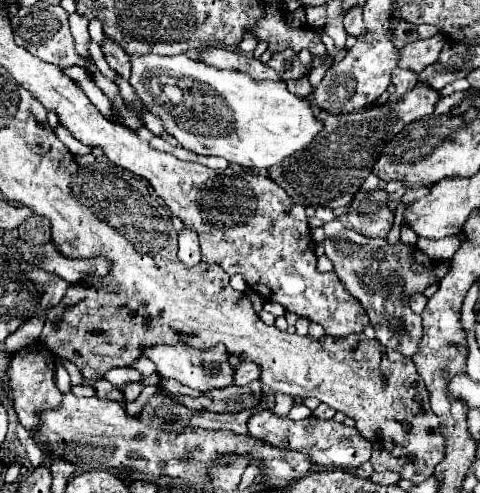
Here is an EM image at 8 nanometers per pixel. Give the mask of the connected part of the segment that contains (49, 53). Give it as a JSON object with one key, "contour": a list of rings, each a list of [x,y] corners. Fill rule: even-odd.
{"contour":[[[36,2],[32,6],[22,6],[18,14],[10,20],[14,42],[22,48],[26,48],[32,56],[50,62],[58,68],[66,68],[72,64],[80,64],[82,58],[74,50],[74,40],[68,28],[68,14],[62,6],[50,6],[46,2]]]}

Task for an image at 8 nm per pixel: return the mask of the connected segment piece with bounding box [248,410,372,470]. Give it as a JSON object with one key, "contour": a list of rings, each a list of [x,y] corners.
{"contour":[[[260,410],[252,414],[252,418],[248,420],[248,432],[250,436],[258,440],[266,440],[276,448],[288,448],[288,450],[302,452],[314,464],[326,466],[326,468],[346,468],[346,470],[358,468],[360,464],[368,462],[372,454],[372,444],[366,438],[362,438],[356,428],[348,428],[334,420],[320,420],[314,416],[292,422],[290,418],[280,418],[272,414],[270,410]]]}

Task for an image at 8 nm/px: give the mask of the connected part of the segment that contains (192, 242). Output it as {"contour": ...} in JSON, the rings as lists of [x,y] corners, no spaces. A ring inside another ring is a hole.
{"contour":[[[182,230],[180,232],[180,250],[178,250],[178,260],[184,266],[196,266],[200,262],[200,246],[196,240],[196,232],[192,230]]]}

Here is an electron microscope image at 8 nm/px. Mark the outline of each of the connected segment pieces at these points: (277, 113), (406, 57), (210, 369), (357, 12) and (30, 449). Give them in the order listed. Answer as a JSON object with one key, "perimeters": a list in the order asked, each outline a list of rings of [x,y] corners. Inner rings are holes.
{"perimeters":[[[[144,54],[144,56],[128,56],[130,58],[130,64],[132,64],[132,70],[130,70],[130,86],[134,88],[134,92],[140,96],[140,100],[142,100],[142,104],[148,108],[148,112],[154,112],[154,116],[158,116],[160,120],[162,120],[162,126],[164,126],[164,130],[172,136],[172,138],[176,138],[176,142],[182,146],[182,148],[186,148],[186,150],[190,150],[190,152],[194,152],[194,154],[202,154],[202,156],[208,156],[208,154],[212,154],[212,156],[222,156],[222,158],[226,158],[230,164],[238,164],[238,166],[250,166],[250,168],[270,168],[270,166],[274,166],[274,164],[282,164],[284,160],[288,160],[290,156],[294,156],[296,152],[300,152],[300,150],[304,150],[304,148],[308,148],[308,144],[316,138],[316,134],[320,132],[320,128],[322,128],[322,124],[314,118],[314,114],[312,114],[312,108],[310,108],[310,102],[306,100],[306,98],[298,98],[298,96],[294,96],[294,94],[290,94],[288,92],[288,88],[286,88],[286,82],[282,82],[282,80],[252,80],[250,76],[246,76],[244,72],[240,72],[240,70],[220,70],[220,68],[214,68],[214,66],[206,66],[206,64],[202,64],[202,62],[198,62],[198,60],[194,60],[194,58],[190,58],[188,54],[176,54],[176,56],[156,56],[156,54]]],[[[432,36],[428,40],[416,40],[406,44],[400,50],[400,68],[408,68],[412,72],[422,72],[426,66],[434,64],[444,46],[442,36]]],[[[178,342],[174,346],[160,344],[160,346],[154,346],[154,348],[144,348],[142,354],[148,356],[156,364],[158,374],[162,378],[174,378],[180,384],[190,386],[194,390],[206,392],[206,390],[212,390],[212,388],[226,388],[226,386],[232,384],[234,370],[228,362],[228,352],[226,352],[224,346],[216,346],[216,348],[210,348],[210,350],[192,350],[186,344]]],[[[360,8],[348,10],[348,14],[344,16],[344,28],[350,36],[362,36],[364,20],[362,20],[362,10]]],[[[18,422],[16,428],[17,436],[26,450],[27,456],[33,468],[39,468],[44,464],[44,455],[41,448],[36,444],[29,432]]]]}

